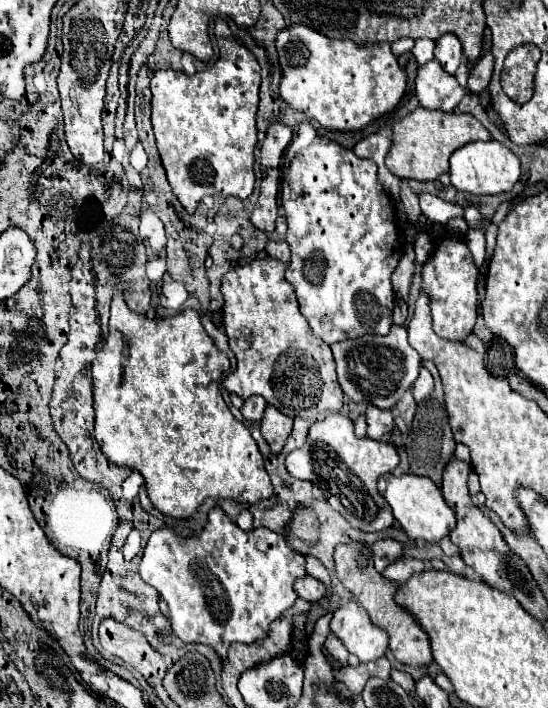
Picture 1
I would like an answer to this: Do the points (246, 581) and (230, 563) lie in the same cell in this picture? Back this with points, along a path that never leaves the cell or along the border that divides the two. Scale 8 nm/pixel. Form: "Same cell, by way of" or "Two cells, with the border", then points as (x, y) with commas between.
Same cell, by way of (240, 571)

